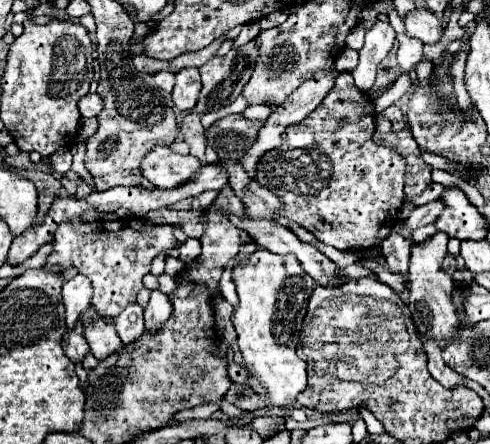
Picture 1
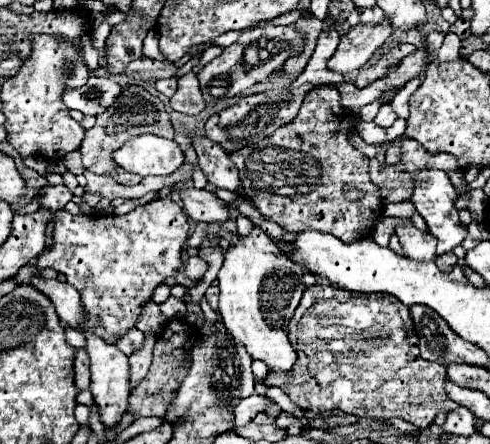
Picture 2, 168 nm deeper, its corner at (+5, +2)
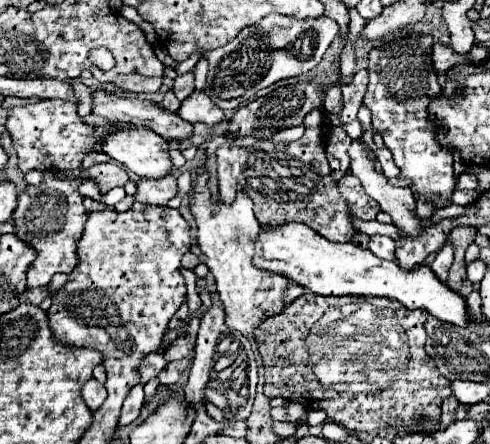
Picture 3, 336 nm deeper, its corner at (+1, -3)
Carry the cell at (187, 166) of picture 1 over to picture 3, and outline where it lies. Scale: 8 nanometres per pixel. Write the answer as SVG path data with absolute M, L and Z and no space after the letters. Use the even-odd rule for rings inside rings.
M131 128L109 134L101 150L139 178L157 180L175 172L167 140L147 128Z

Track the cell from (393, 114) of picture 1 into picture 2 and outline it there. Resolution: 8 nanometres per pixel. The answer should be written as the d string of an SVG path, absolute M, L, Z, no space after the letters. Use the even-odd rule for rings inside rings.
M397 119L391 127L387 128L379 127L373 121L361 121L356 125L356 131L365 143L375 145L375 147L383 147L385 143L389 143L393 139L399 139L405 133L405 121L403 119Z

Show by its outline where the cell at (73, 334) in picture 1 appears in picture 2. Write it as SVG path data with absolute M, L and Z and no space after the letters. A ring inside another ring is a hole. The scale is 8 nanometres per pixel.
M77 349L77 357L75 357L75 385L79 391L87 389L91 383L91 373L89 373L89 361L87 361L87 353L83 349Z

